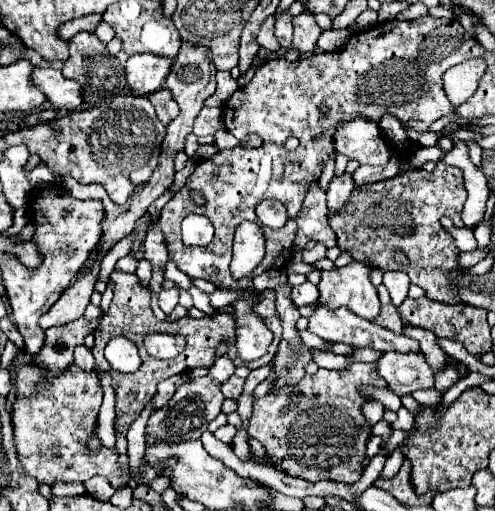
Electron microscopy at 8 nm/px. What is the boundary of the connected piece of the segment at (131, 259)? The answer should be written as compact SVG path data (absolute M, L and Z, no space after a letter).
M131 254L121 258L116 263L117 269L132 274L136 272L137 266L138 266L138 260Z

